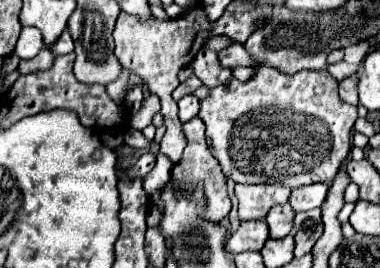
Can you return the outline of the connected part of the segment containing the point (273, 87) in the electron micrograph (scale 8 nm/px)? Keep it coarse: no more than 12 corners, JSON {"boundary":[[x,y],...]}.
{"boundary":[[258,66],[200,100],[238,184],[330,184],[356,106]]}

